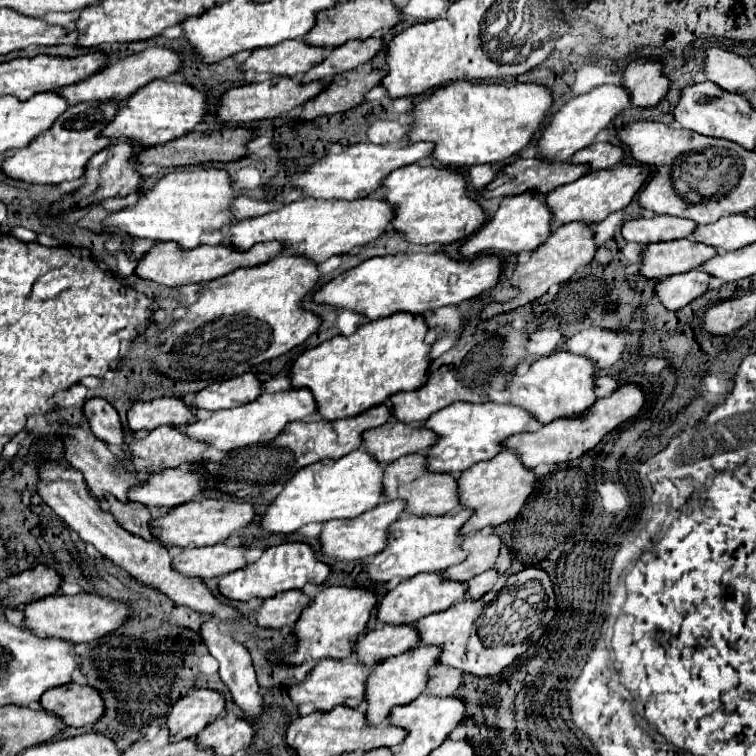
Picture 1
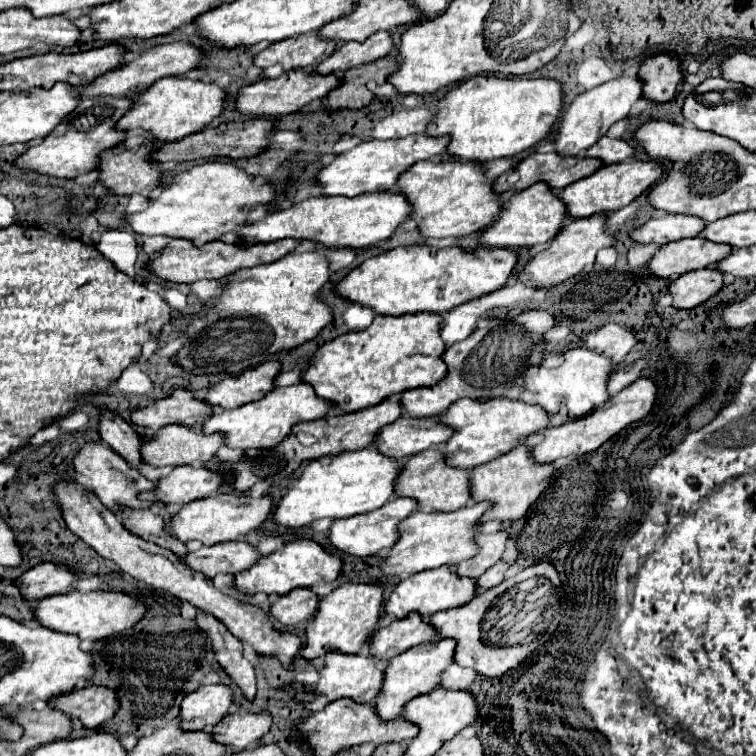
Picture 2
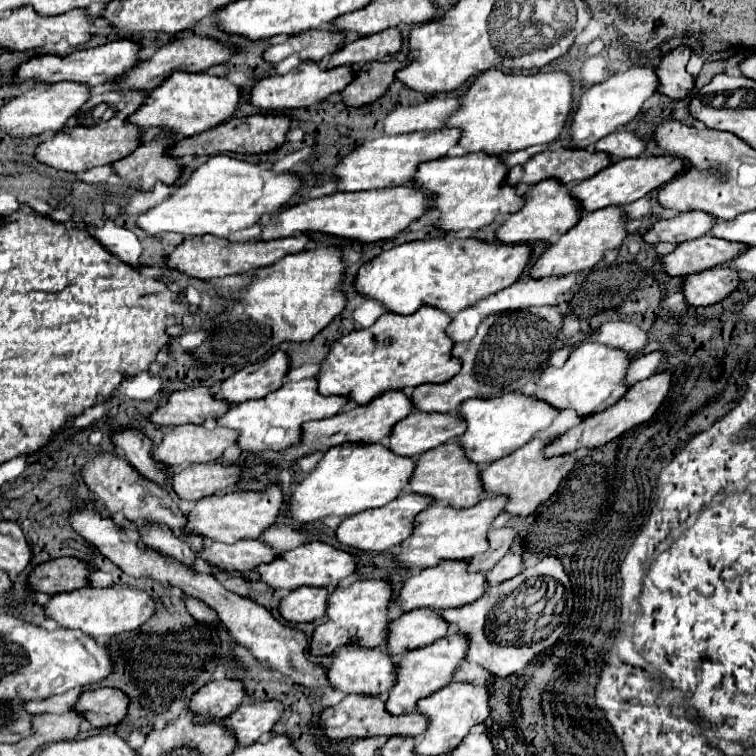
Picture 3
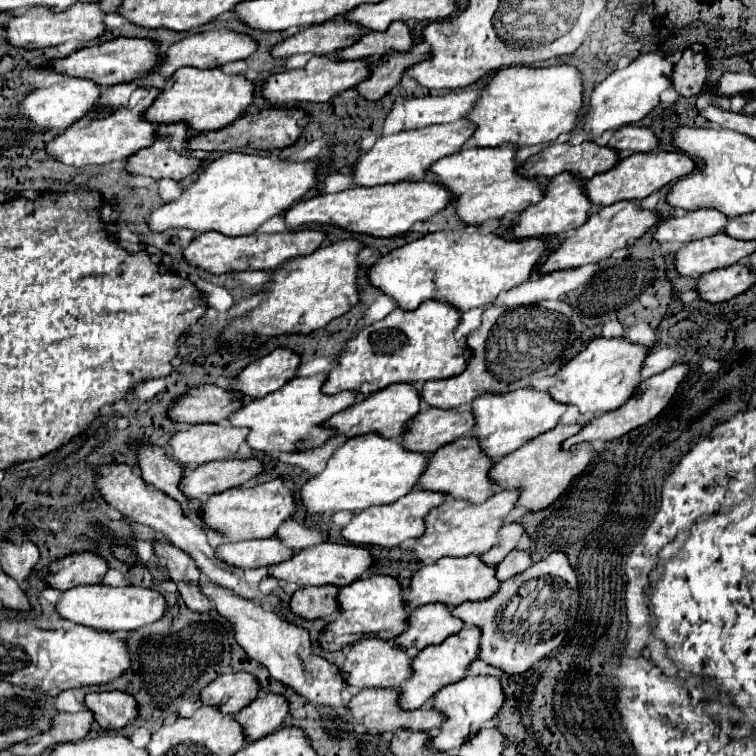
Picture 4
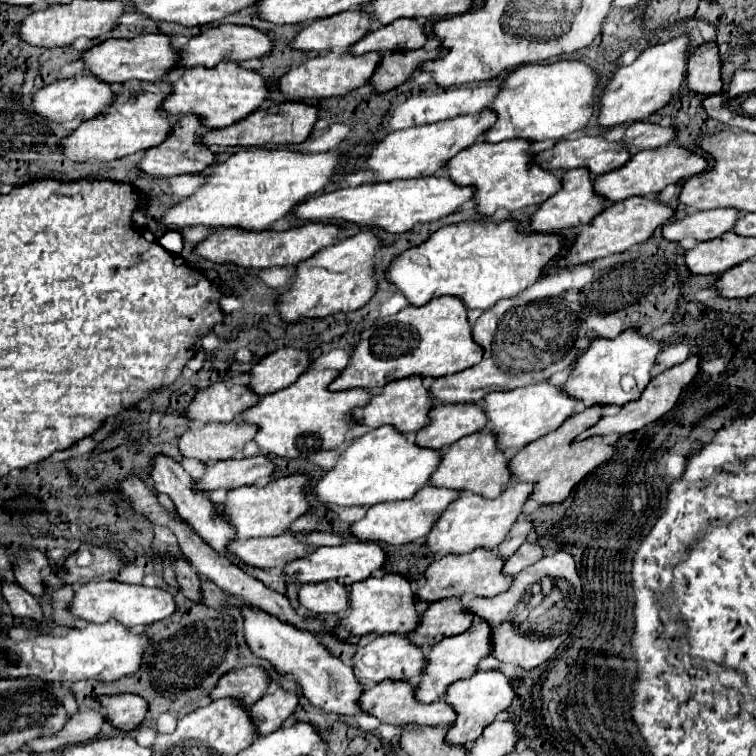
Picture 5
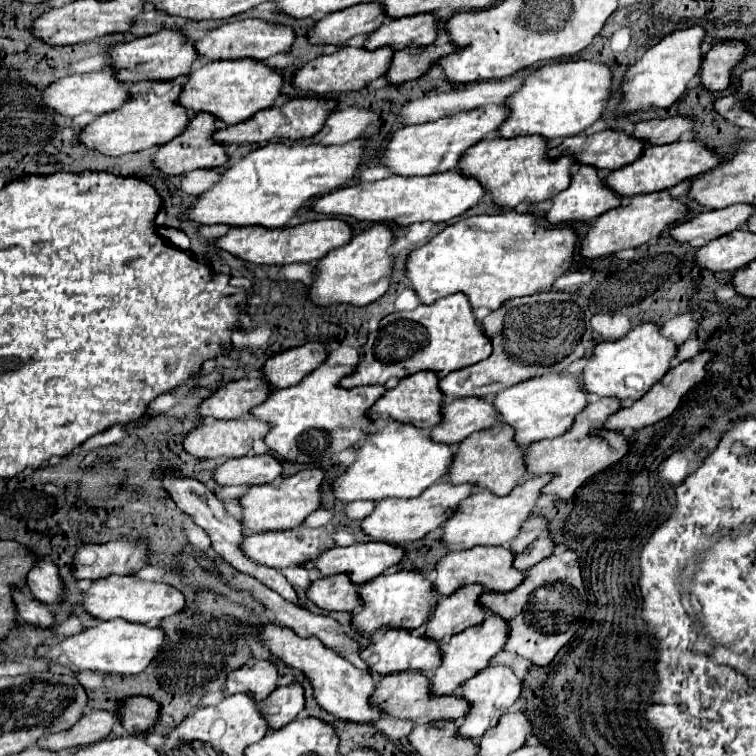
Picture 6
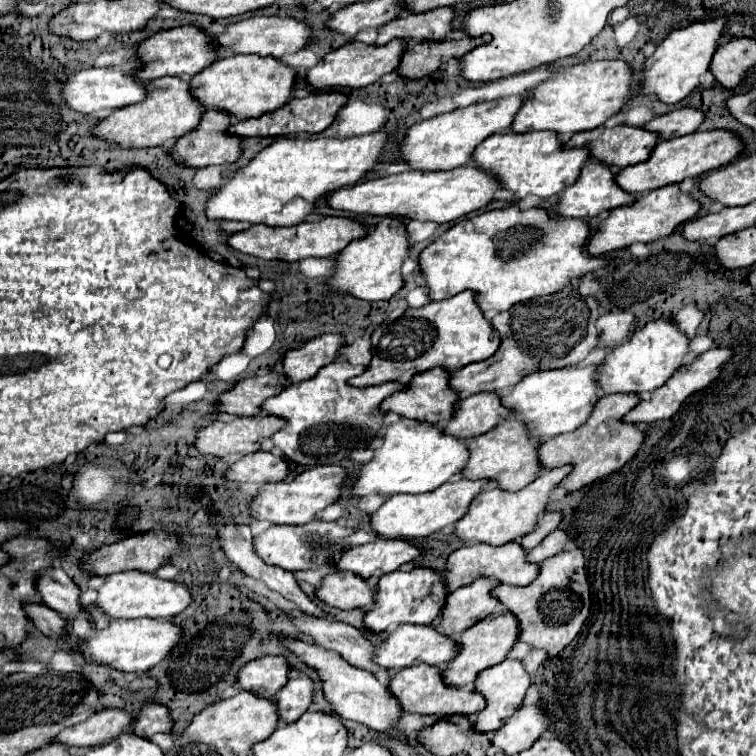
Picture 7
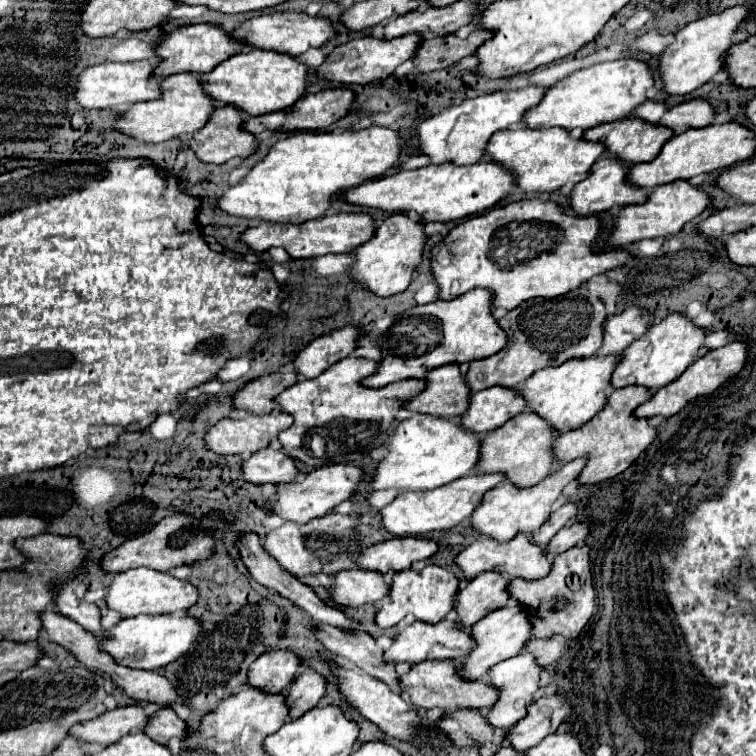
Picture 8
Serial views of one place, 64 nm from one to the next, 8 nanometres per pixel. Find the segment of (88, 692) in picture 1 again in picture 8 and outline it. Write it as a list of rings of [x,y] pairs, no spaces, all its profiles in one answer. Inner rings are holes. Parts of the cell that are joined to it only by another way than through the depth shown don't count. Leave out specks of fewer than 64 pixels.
[[[160,708],[150,716],[150,722],[144,730],[152,740],[168,744],[172,738],[188,738],[190,728],[188,724],[176,716],[176,712],[172,708]]]

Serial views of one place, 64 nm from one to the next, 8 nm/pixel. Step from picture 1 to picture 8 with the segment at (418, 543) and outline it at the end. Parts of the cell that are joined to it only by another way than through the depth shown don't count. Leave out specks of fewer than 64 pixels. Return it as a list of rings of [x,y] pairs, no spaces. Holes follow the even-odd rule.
[[[576,458],[576,460],[560,466],[552,476],[548,476],[546,480],[542,480],[536,486],[530,486],[530,488],[516,488],[516,484],[506,482],[498,488],[488,490],[482,498],[482,504],[472,514],[472,528],[478,530],[484,536],[496,538],[498,542],[510,540],[518,532],[536,532],[548,520],[548,516],[552,514],[552,506],[556,502],[560,502],[564,486],[580,476],[586,462],[588,460],[584,460],[584,458]]]

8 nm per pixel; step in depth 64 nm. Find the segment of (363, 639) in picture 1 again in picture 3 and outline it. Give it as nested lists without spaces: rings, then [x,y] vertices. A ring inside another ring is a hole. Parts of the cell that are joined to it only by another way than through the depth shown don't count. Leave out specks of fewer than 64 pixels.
[[[418,608],[402,614],[390,624],[388,652],[392,656],[404,656],[408,650],[416,650],[448,634],[450,624],[444,622],[440,612],[430,608]]]

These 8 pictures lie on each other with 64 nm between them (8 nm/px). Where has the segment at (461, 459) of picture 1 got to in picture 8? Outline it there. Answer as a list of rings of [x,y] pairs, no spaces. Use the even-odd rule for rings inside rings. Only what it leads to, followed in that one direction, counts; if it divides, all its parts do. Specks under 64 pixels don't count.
[[[620,354],[588,356],[584,360],[566,360],[560,366],[542,368],[536,372],[536,376],[530,376],[524,388],[518,392],[522,392],[532,412],[548,420],[554,430],[566,432],[580,428],[584,422],[596,416],[600,408],[604,408],[604,400],[608,400],[608,394],[614,390],[608,380],[612,380],[612,368],[616,368],[618,358]]]

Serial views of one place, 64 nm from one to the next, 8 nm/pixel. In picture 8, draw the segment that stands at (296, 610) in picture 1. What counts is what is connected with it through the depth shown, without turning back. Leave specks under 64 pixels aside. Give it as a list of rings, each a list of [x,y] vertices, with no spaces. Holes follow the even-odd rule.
[[[344,570],[334,574],[332,598],[340,606],[362,606],[376,604],[388,596],[390,582],[384,574],[372,570]]]

